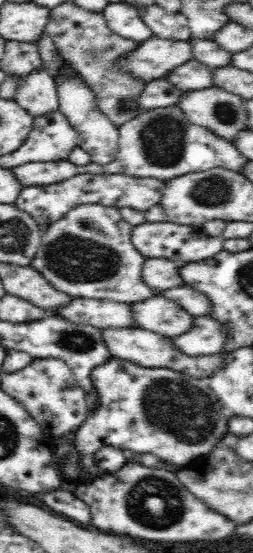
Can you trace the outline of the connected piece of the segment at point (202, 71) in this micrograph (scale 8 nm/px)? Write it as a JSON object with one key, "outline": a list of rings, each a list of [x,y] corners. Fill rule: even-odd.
{"outline":[[[196,58],[176,70],[170,70],[163,78],[168,79],[181,91],[204,90],[214,87],[212,69]]]}

